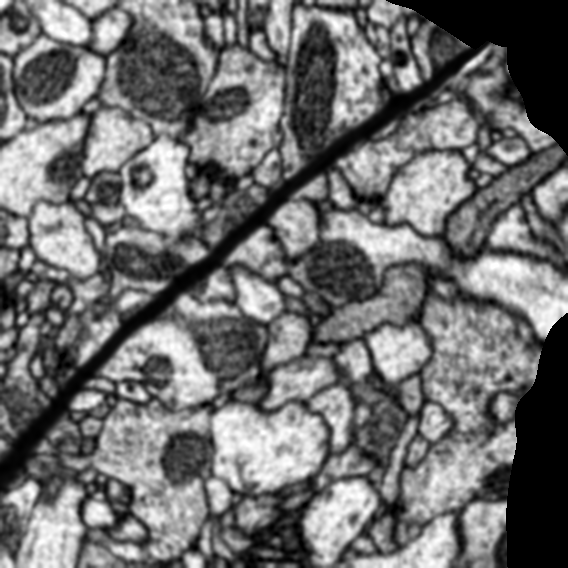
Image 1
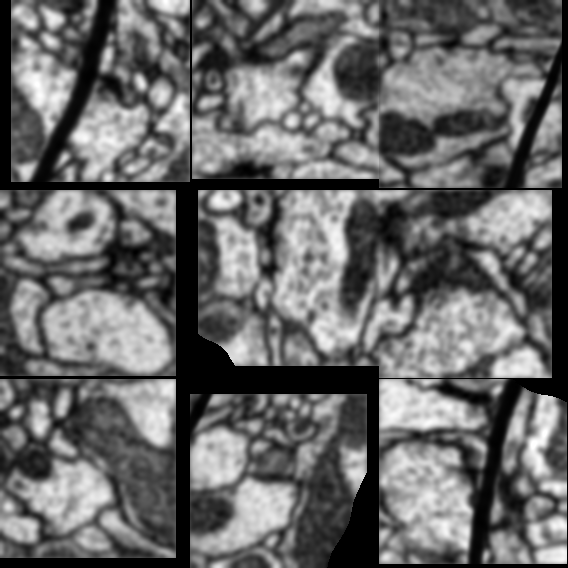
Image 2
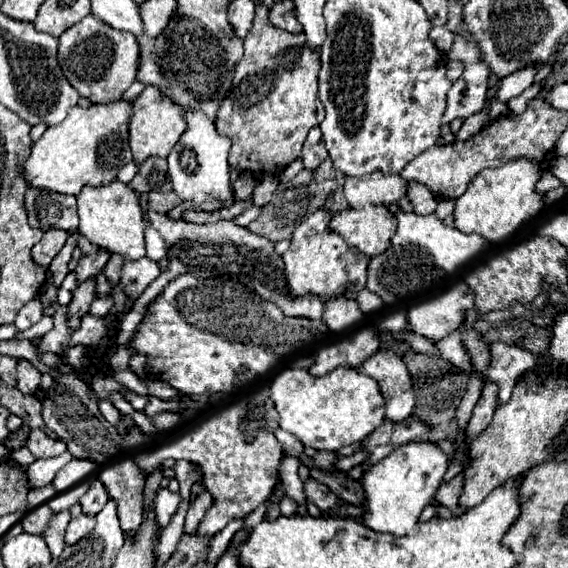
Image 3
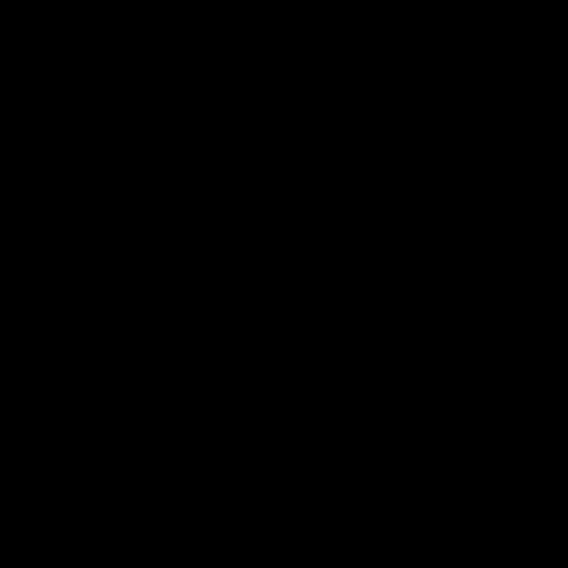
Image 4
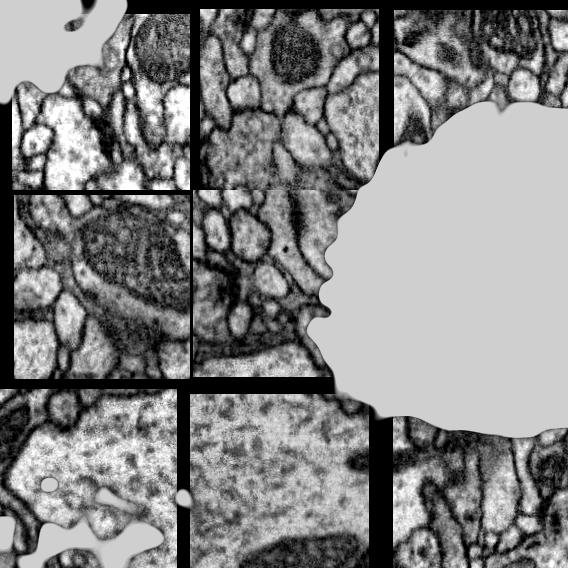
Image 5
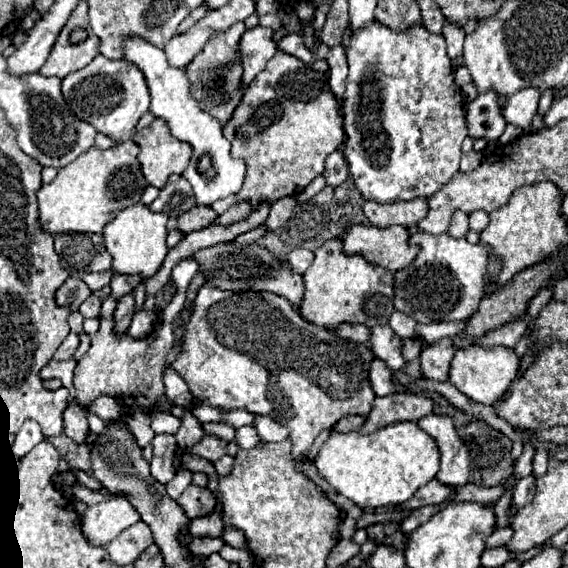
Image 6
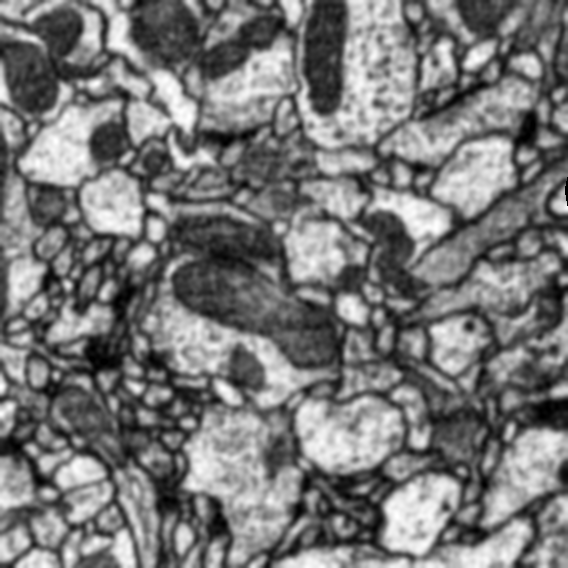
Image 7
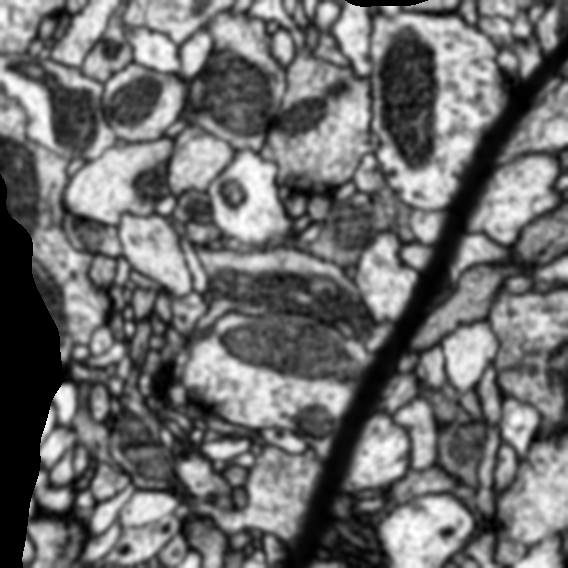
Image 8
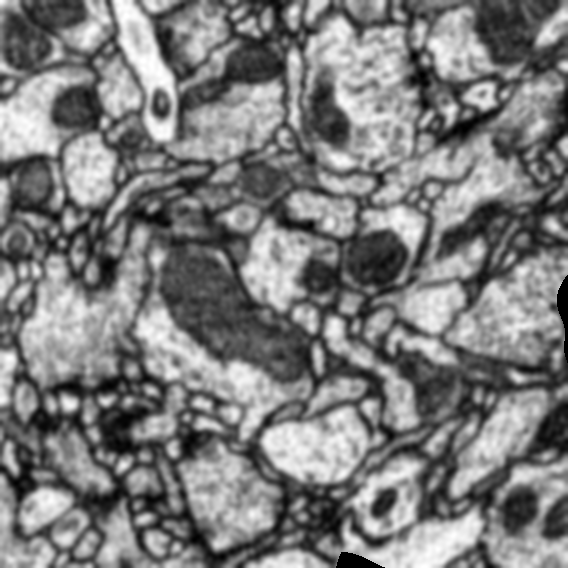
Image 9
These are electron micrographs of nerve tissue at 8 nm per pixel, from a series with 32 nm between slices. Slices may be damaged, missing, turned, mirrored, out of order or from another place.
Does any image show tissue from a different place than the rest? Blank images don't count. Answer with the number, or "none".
5

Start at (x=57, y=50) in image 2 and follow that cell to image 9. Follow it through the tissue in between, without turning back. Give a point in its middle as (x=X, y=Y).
(x=198, y=402)

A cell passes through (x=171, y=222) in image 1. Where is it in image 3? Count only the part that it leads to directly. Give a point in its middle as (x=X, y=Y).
(x=200, y=168)

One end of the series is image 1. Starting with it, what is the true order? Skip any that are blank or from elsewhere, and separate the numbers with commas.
1, 8, 3, 7, 6, 2, 9

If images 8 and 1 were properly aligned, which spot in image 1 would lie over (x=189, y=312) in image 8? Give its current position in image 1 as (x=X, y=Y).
(x=91, y=293)

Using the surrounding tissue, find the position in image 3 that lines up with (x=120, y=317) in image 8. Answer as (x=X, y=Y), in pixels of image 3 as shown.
(x=57, y=288)

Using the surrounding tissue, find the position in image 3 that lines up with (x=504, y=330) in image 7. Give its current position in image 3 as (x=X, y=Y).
(x=483, y=290)

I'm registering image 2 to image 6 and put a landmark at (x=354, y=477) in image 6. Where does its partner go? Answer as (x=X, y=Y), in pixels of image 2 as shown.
(x=136, y=329)

